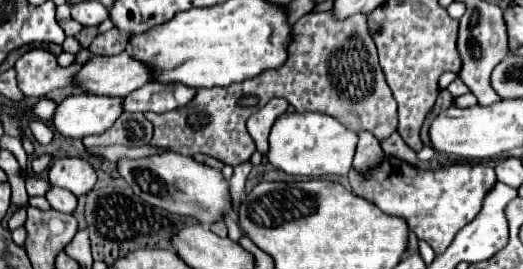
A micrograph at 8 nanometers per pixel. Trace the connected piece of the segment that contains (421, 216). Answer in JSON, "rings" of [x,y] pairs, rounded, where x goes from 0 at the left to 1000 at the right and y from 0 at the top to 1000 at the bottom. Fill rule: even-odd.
{"rings":[[[753,584],[734,591],[704,665],[692,665],[677,628],[669,628],[665,665],[681,725],[704,740],[742,799],[776,814],[784,859],[795,866],[799,888],[818,896],[834,941],[849,933],[872,866],[918,792],[925,725],[933,725],[952,673],[945,628],[933,613],[891,606],[857,613],[837,636],[803,636]]]}

